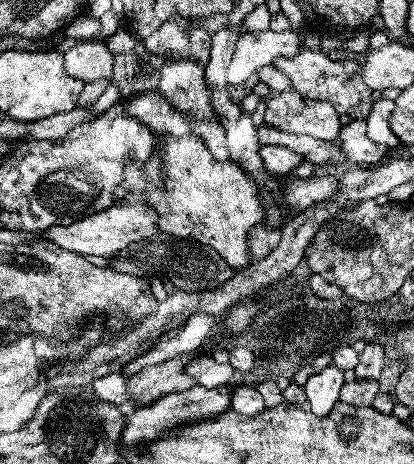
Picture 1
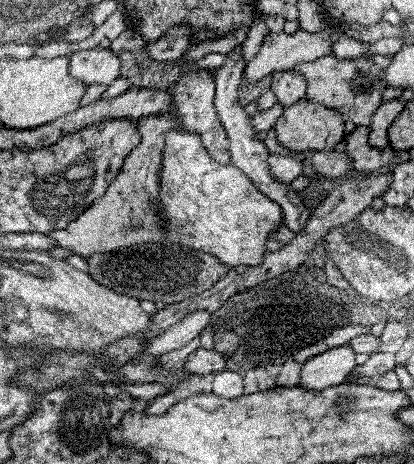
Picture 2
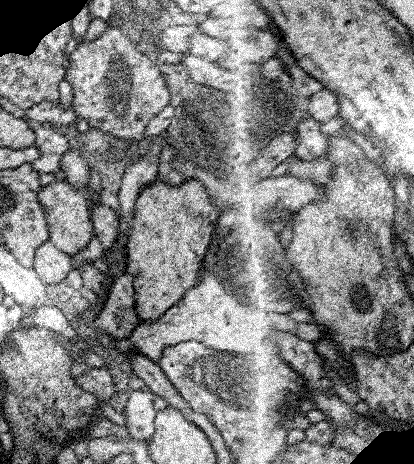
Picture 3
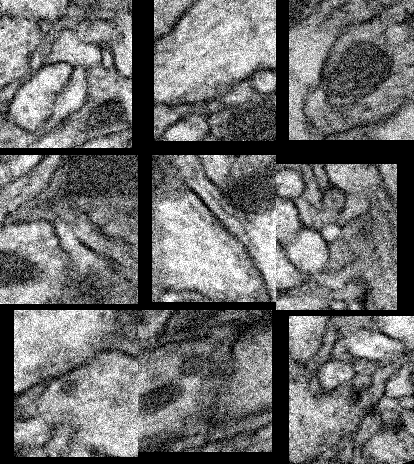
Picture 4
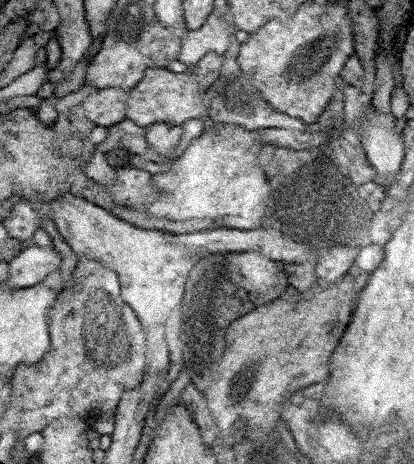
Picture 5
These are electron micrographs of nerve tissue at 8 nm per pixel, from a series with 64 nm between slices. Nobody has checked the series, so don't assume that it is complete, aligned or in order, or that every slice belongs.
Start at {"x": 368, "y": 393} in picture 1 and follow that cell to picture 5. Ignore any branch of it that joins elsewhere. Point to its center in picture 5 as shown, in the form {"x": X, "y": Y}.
{"x": 399, "y": 102}

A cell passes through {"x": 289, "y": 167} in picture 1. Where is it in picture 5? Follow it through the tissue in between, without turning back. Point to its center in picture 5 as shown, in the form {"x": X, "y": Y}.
{"x": 164, "y": 140}

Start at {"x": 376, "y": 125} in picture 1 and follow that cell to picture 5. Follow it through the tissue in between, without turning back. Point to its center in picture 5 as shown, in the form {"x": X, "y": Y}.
{"x": 169, "y": 5}

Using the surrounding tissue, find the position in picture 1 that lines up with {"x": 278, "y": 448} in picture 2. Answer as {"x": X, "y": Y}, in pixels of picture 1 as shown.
{"x": 299, "y": 460}

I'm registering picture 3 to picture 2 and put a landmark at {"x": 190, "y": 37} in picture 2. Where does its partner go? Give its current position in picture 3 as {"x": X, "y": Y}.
{"x": 75, "y": 370}

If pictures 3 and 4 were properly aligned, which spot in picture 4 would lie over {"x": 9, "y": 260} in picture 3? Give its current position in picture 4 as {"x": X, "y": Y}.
{"x": 296, "y": 293}

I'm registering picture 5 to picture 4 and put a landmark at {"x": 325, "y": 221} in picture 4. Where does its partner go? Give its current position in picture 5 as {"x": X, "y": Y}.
{"x": 110, "y": 137}

